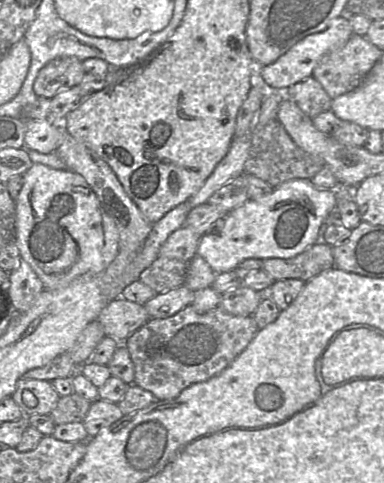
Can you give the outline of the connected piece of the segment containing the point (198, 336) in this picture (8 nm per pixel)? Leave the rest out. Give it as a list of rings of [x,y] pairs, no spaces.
[[[188,305],[171,317],[150,319],[123,344],[134,364],[134,384],[151,392],[159,400],[169,400],[176,398],[186,387],[206,381],[224,370],[242,353],[258,330],[253,316],[235,316],[220,308],[198,313]]]

